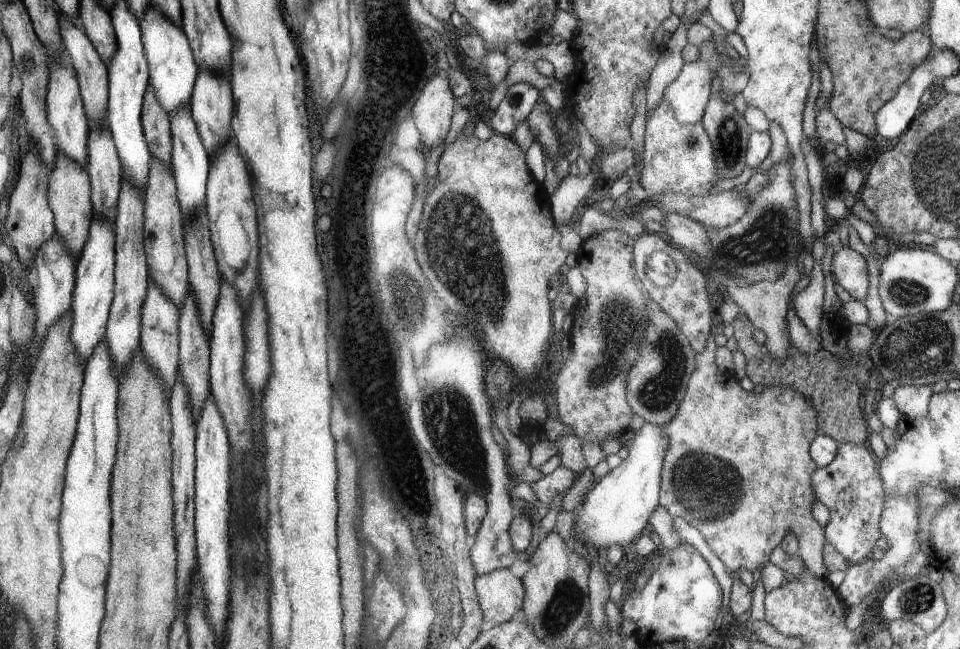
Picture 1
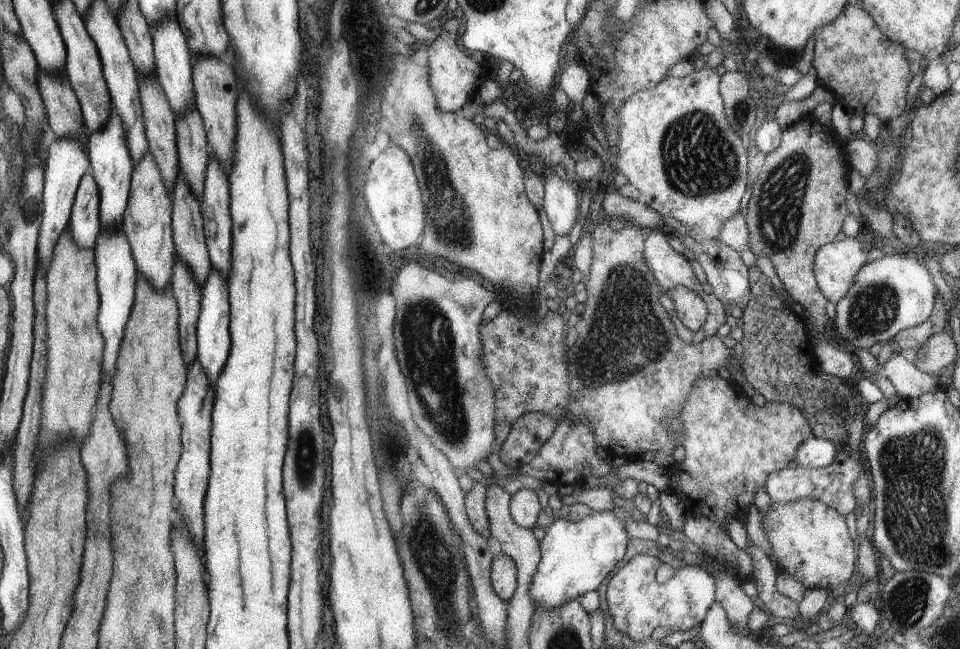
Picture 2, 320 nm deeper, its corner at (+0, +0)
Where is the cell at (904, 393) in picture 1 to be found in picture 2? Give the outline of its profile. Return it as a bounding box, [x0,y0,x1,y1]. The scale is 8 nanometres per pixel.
[879,351,939,398]

